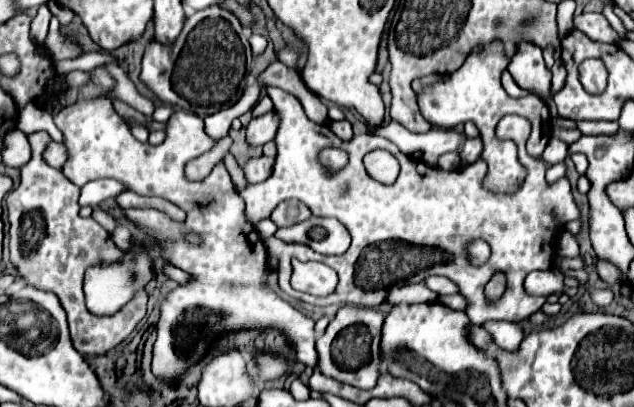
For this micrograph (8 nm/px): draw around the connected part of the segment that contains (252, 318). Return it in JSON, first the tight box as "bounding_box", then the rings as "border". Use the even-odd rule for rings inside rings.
{"bounding_box":[53,100,317,368],"border":[[[77,100],[77,104],[73,106],[65,106],[61,108],[55,116],[53,116],[57,128],[63,132],[65,136],[65,146],[69,152],[69,160],[63,166],[63,174],[77,186],[85,186],[87,180],[99,180],[99,178],[113,178],[119,180],[125,190],[131,190],[135,194],[141,196],[159,196],[159,198],[167,198],[175,204],[179,204],[185,212],[187,212],[187,220],[185,222],[175,222],[171,220],[167,214],[157,212],[157,210],[139,210],[139,208],[127,208],[123,210],[123,216],[133,222],[137,228],[143,230],[143,236],[149,240],[149,244],[153,244],[153,248],[157,248],[161,252],[161,256],[181,268],[183,272],[189,274],[189,280],[181,286],[177,286],[175,290],[171,290],[167,294],[167,298],[161,304],[161,316],[159,320],[181,320],[181,312],[189,312],[189,308],[209,308],[209,312],[225,312],[225,324],[229,324],[229,328],[233,328],[233,332],[243,332],[243,330],[279,330],[285,338],[289,348],[293,350],[295,358],[305,364],[315,368],[317,366],[317,352],[315,352],[315,322],[307,316],[303,316],[299,310],[295,310],[291,304],[287,304],[285,300],[281,300],[269,286],[267,286],[267,276],[271,272],[269,268],[269,258],[267,258],[267,248],[259,236],[259,232],[255,230],[253,224],[247,222],[245,218],[245,202],[241,200],[237,188],[231,182],[231,176],[225,168],[223,162],[219,162],[213,172],[203,180],[203,182],[189,182],[185,178],[185,162],[199,158],[201,154],[209,152],[215,146],[215,140],[211,136],[207,136],[203,120],[193,114],[193,112],[175,112],[169,118],[167,124],[167,138],[163,144],[159,146],[151,146],[151,144],[143,144],[139,142],[129,126],[123,122],[123,118],[115,112],[111,100]],[[189,234],[197,234],[199,242],[189,242],[185,236]]]}

